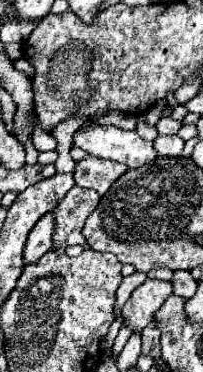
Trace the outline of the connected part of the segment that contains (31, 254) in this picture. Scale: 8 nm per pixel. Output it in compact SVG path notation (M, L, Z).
M51 211L43 215L37 225L31 229L27 245L25 245L25 265L37 263L41 255L45 255L51 249L51 237L53 237L53 215Z

